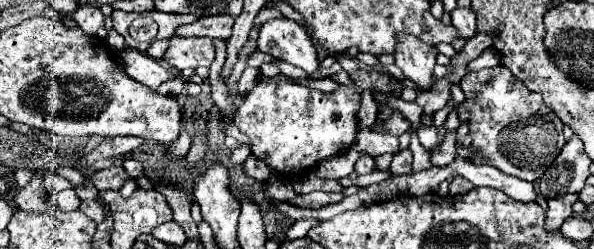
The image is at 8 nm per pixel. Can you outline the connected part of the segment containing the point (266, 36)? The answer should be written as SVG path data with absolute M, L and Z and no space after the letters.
M288 17L270 19L260 27L258 51L284 59L308 73L314 73L320 65L316 49L312 47L304 27Z

